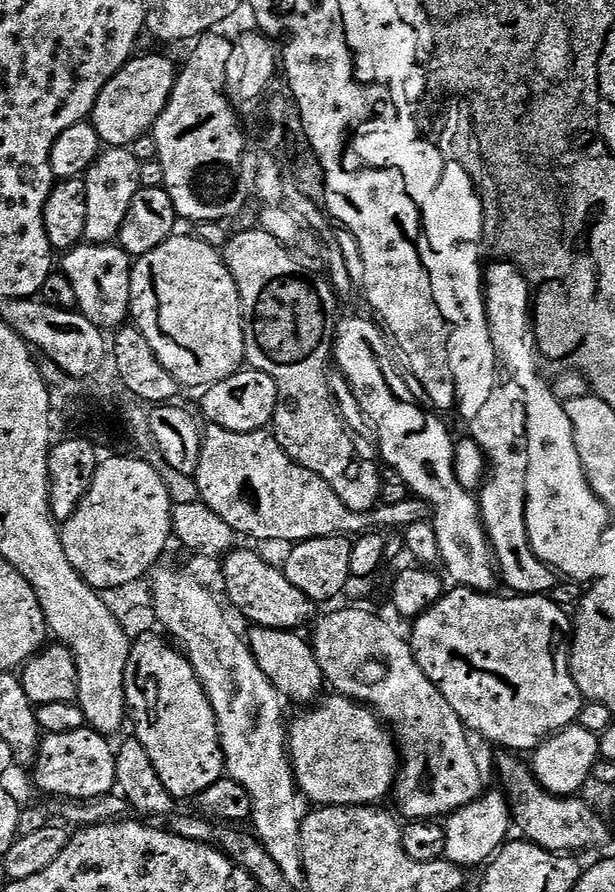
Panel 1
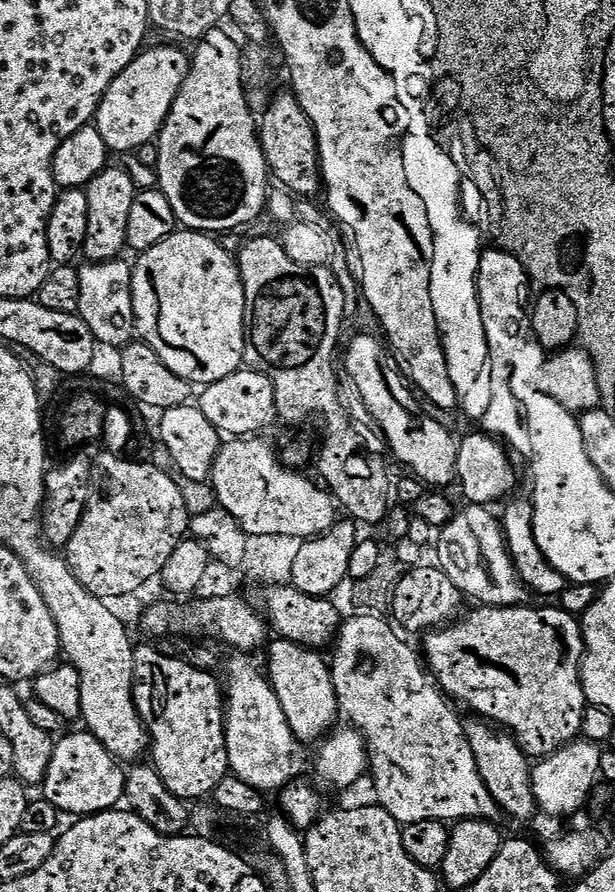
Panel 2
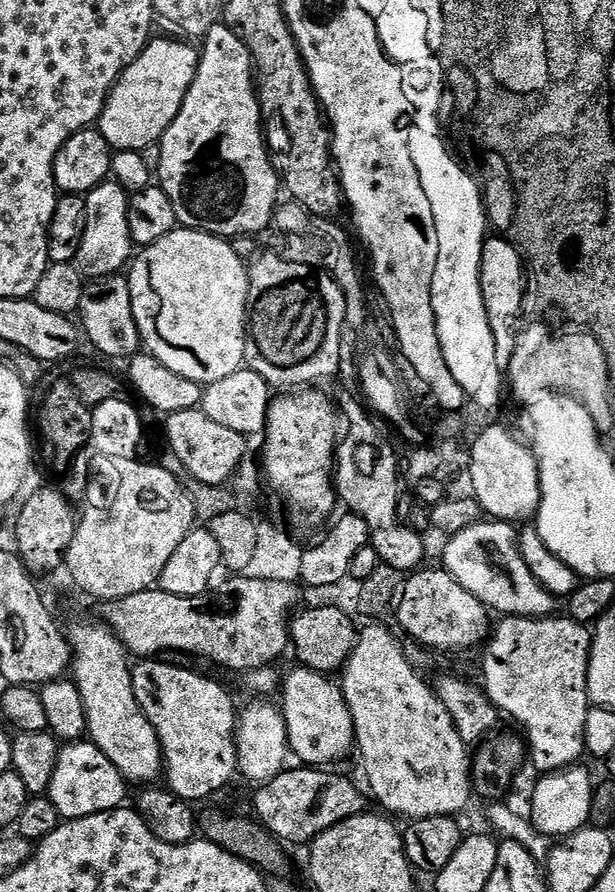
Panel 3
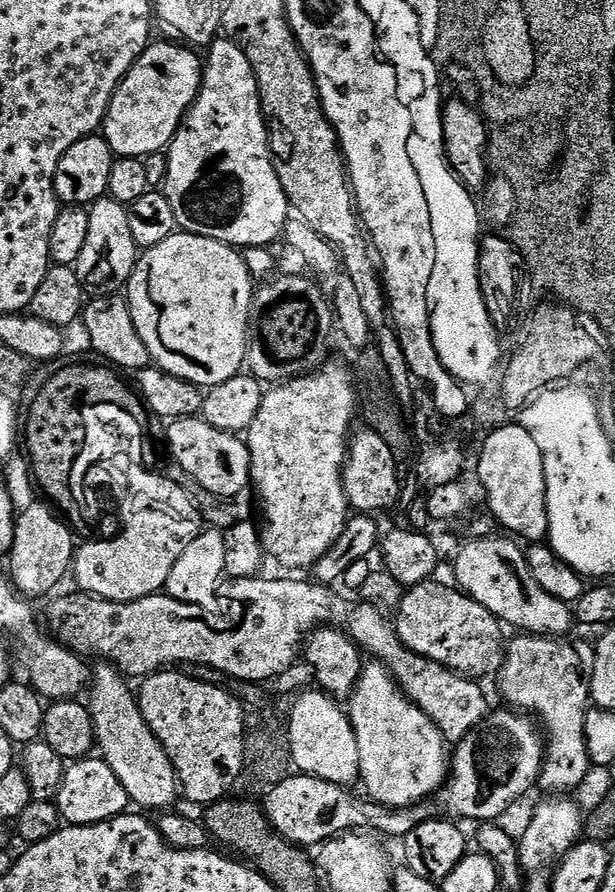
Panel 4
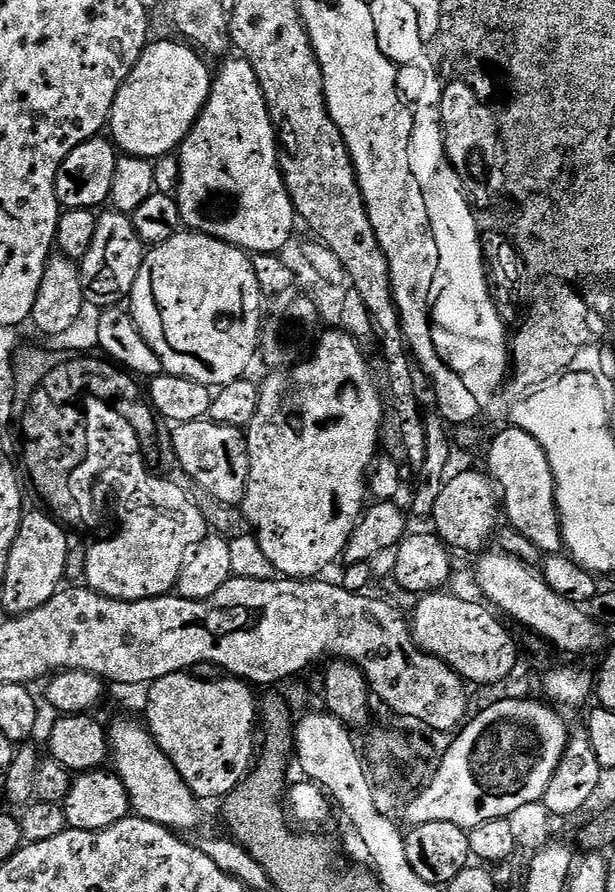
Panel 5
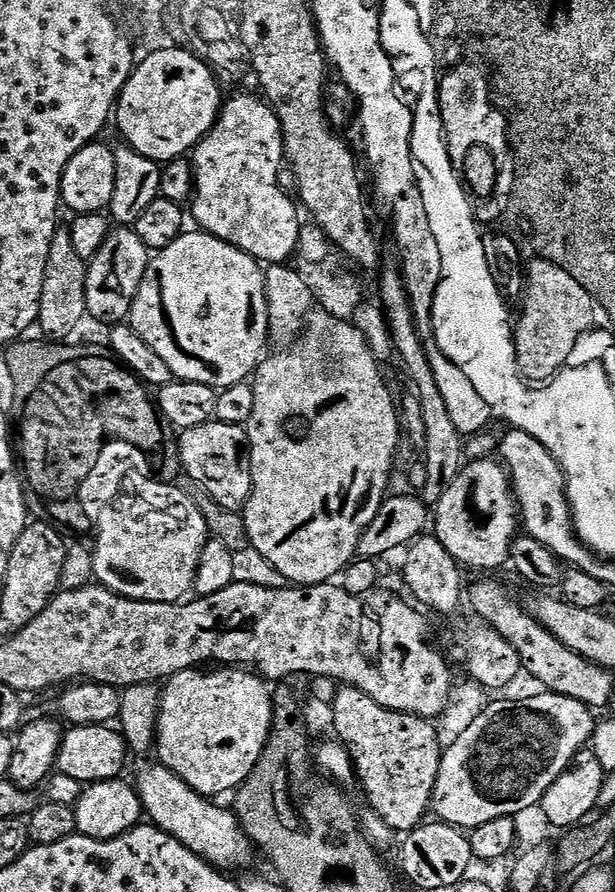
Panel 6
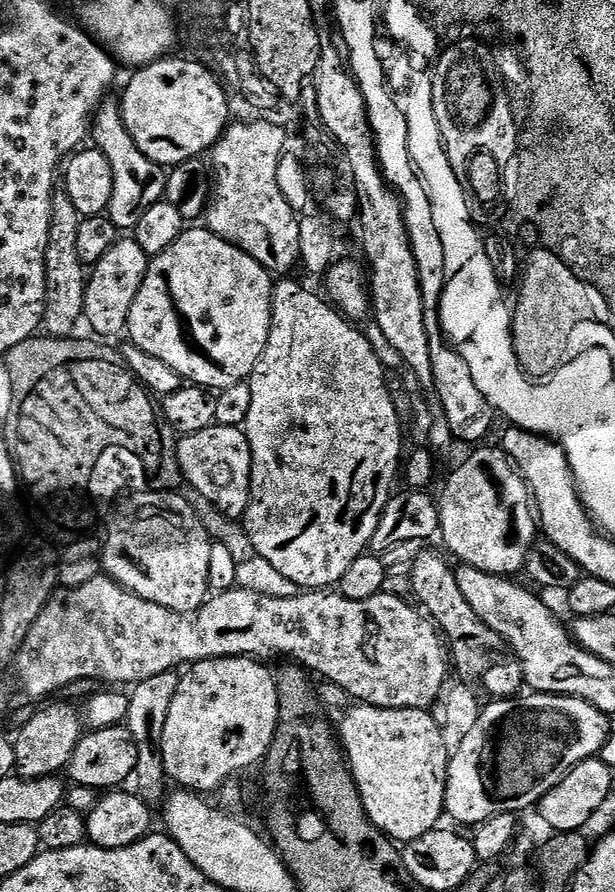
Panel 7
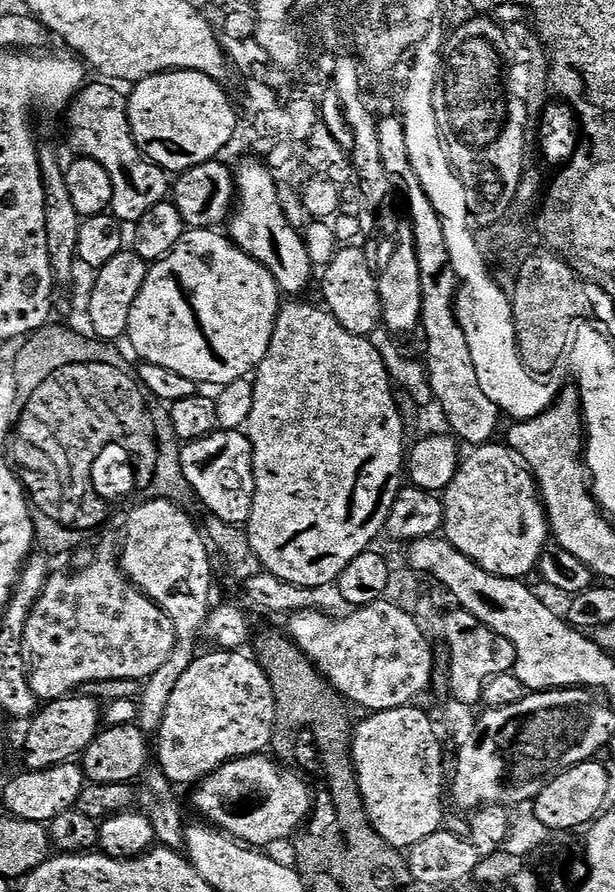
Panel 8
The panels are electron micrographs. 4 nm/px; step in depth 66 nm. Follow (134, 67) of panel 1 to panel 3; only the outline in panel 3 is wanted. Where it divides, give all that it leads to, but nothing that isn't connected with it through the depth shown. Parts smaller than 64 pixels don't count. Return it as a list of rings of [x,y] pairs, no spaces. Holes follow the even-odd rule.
[[[153,39],[142,51],[129,68],[127,68],[112,91],[108,93],[108,100],[98,121],[98,130],[106,138],[106,142],[116,152],[138,152],[145,148],[159,145],[161,138],[168,132],[168,127],[174,118],[178,118],[178,110],[182,110],[182,102],[190,90],[200,65],[200,52],[192,49],[183,39],[156,40]]]

